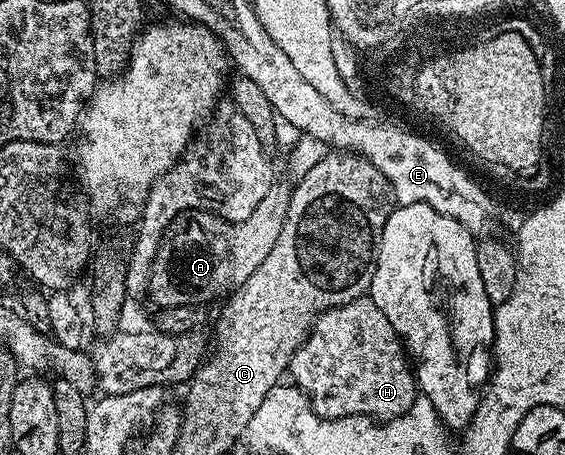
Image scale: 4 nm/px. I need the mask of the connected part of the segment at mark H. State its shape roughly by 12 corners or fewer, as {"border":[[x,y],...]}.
{"border":[[369,295],[318,316],[288,373],[318,417],[384,422],[416,377]]}

